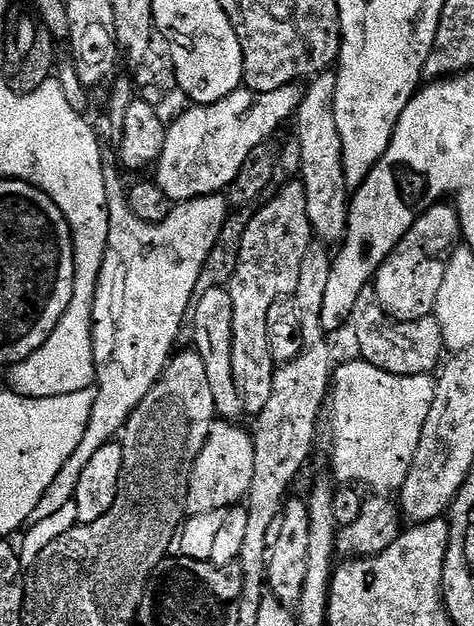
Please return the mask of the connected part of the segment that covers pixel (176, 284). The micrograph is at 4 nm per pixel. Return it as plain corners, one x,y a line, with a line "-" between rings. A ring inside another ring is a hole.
105,153
103,155
102,180
105,181
105,199
107,221
109,223
109,235
103,253
103,256
107,259
107,271
100,271
99,273
103,276
103,291
95,291
99,294
99,311
92,311
91,313
92,359
95,362
95,400
93,401
93,407
91,409
91,416
89,417
89,425
85,429
81,441
77,447
73,449
73,453
69,458
67,458
67,460
61,465
61,473
57,473
57,477
53,477
53,485
49,485
49,489
45,489
41,501
37,501
37,505
33,509
33,513
30,517
31,523
44,521
44,519
52,516
53,513
60,511
65,505
69,505
74,500
77,481
81,481
81,473
85,473
85,465
89,465
89,461
93,458
93,453
97,453
97,449
101,449
104,445
112,442
112,440
118,436
119,432
122,431
123,427
127,424
127,419
133,413
133,409
137,409
137,405
141,405
141,401
144,397
151,392
152,385
162,377
163,371
167,367
168,359
171,358
173,352
176,350
177,344
175,344
175,342
179,339
179,330
183,327
183,318
185,318
185,320
188,318
189,308
193,303
193,296
196,294
197,288
199,287
199,273
203,268
203,262
207,260
207,257
219,236
219,230
223,228
223,224
226,223
229,218
228,200
224,194
220,193
218,195
206,195
205,197
193,198
187,202
174,204
169,214
165,217
165,221
161,221
160,223
146,223
145,221
141,221
141,217
137,217
133,214
126,205
128,192
127,185
126,182
123,183
122,181
122,170
114,163
114,158
110,154

